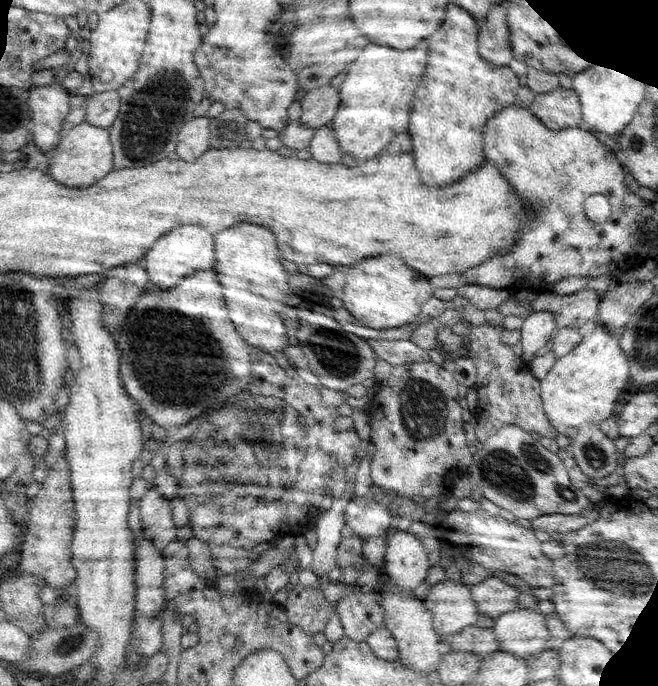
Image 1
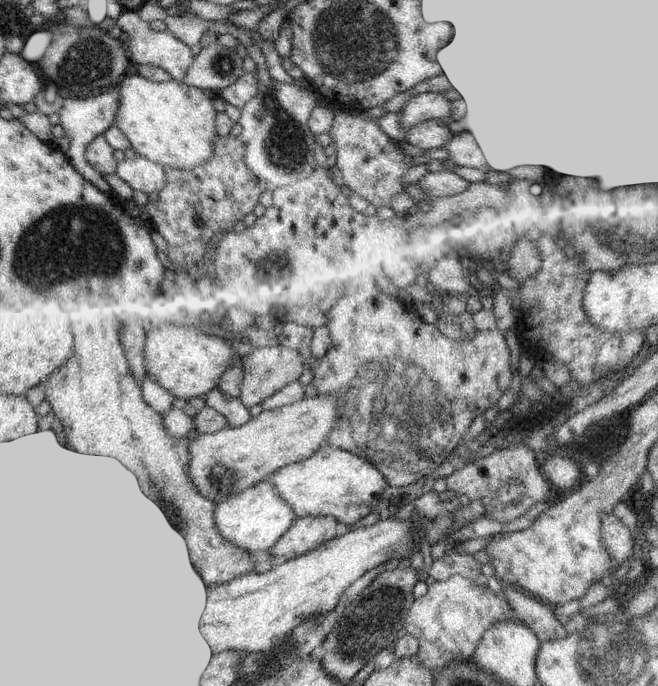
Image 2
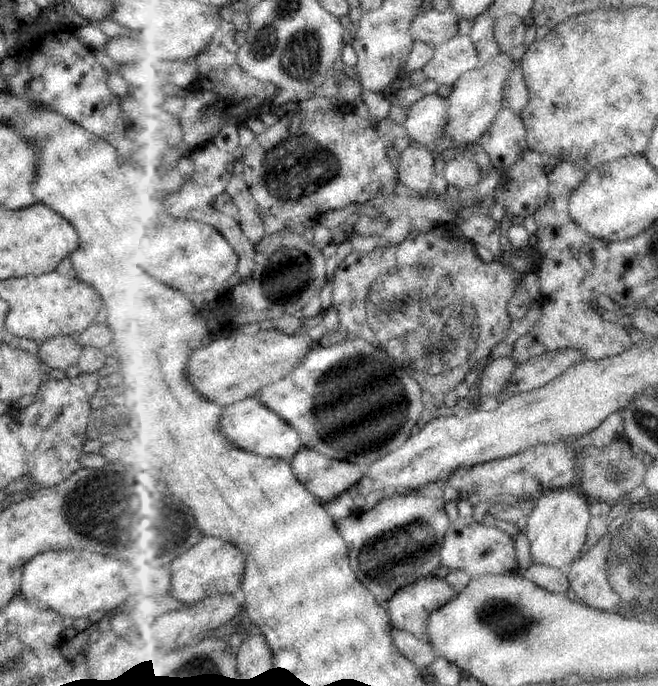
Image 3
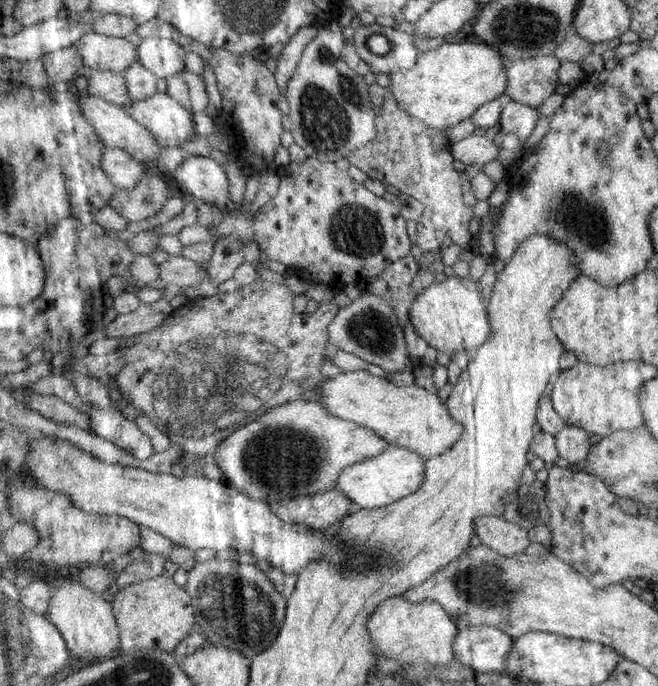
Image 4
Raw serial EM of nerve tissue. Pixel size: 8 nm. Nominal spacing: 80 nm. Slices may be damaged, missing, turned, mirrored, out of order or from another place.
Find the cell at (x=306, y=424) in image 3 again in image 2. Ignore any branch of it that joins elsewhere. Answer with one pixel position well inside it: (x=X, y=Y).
(x=327, y=484)

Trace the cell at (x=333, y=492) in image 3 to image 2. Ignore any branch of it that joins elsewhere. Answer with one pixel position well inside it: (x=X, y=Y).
(x=302, y=537)

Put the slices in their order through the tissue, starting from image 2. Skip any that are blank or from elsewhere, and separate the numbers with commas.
2, 4, 1, 3

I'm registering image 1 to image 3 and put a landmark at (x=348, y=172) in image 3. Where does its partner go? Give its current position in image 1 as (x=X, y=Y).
(x=397, y=446)

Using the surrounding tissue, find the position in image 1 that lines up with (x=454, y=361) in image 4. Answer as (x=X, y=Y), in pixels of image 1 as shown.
(x=333, y=278)

